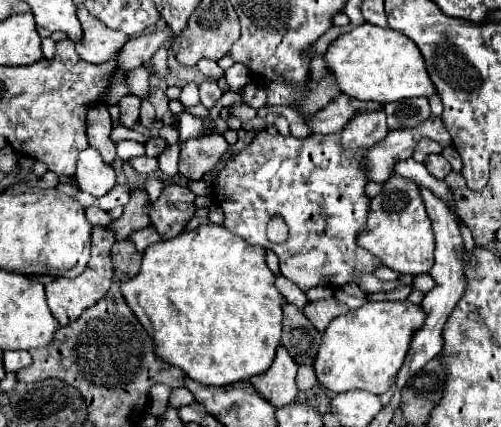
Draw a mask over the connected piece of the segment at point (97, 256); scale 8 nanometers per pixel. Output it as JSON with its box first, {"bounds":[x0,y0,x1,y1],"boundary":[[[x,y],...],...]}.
{"bounds":[46,227,114,327],"boundary":[[[94,227],[92,235],[92,257],[86,267],[86,271],[76,279],[52,279],[46,283],[46,299],[48,307],[54,315],[54,319],[60,323],[60,327],[66,327],[68,323],[76,321],[82,311],[92,307],[98,299],[102,299],[110,285],[112,285],[112,261],[110,261],[110,247],[114,245],[114,233],[108,233],[106,227]]]}

